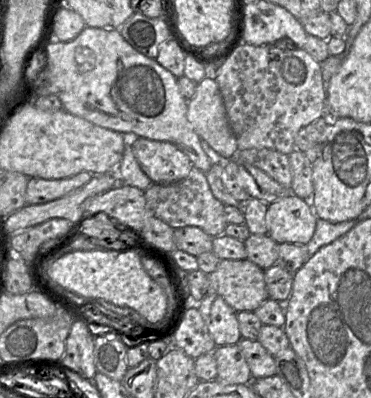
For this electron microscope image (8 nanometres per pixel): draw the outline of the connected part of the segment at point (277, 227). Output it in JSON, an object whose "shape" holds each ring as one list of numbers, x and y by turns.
{"shape":[[290,193,268,204,266,223,275,242,306,245,314,235,317,216,309,200]]}

